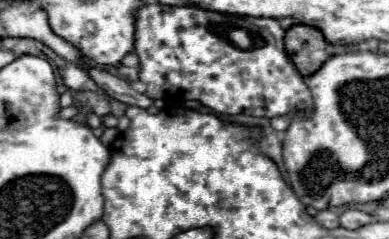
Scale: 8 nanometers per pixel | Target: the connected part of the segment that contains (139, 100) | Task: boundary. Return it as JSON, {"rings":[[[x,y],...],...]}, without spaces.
{"rings":[[[88,67],[88,73],[90,77],[98,83],[100,89],[104,89],[104,93],[112,99],[118,99],[126,105],[136,105],[136,107],[142,107],[142,109],[148,109],[152,105],[152,99],[146,95],[146,93],[138,93],[134,91],[124,79],[104,71],[104,69],[98,69],[98,67]]]}

